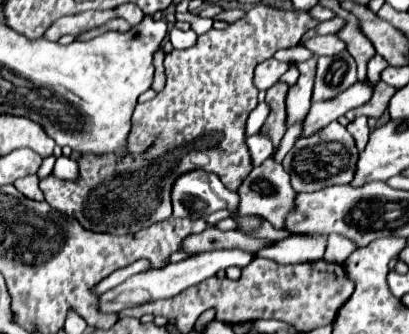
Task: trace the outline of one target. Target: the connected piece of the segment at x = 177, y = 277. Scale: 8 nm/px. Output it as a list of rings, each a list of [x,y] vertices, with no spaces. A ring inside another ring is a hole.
[[[221,249],[221,251],[209,251],[209,253],[201,253],[199,257],[189,257],[183,259],[179,263],[169,263],[161,269],[149,269],[143,273],[137,273],[133,277],[129,277],[125,283],[105,291],[103,295],[99,295],[99,311],[101,313],[119,313],[127,307],[137,307],[143,303],[151,303],[157,299],[167,299],[167,297],[175,297],[177,293],[185,291],[191,285],[197,285],[201,281],[205,281],[207,277],[213,277],[219,269],[227,269],[231,265],[237,267],[245,267],[249,261],[253,259],[253,253],[249,251],[241,251],[241,249]]]

